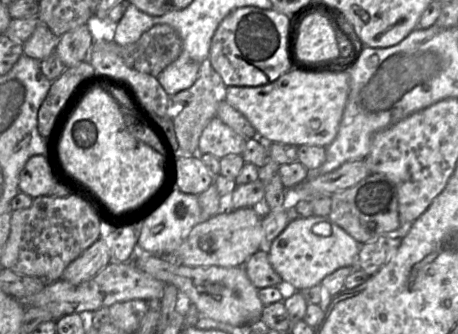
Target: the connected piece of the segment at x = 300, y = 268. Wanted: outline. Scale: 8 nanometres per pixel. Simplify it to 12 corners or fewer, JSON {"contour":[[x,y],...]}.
{"contour":[[329,216],[291,220],[269,245],[290,290],[358,268],[361,244]]}

